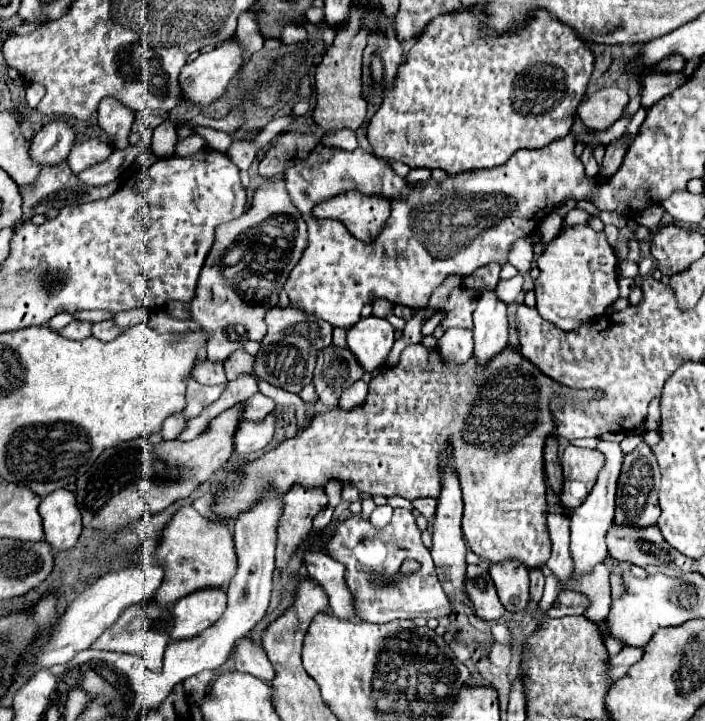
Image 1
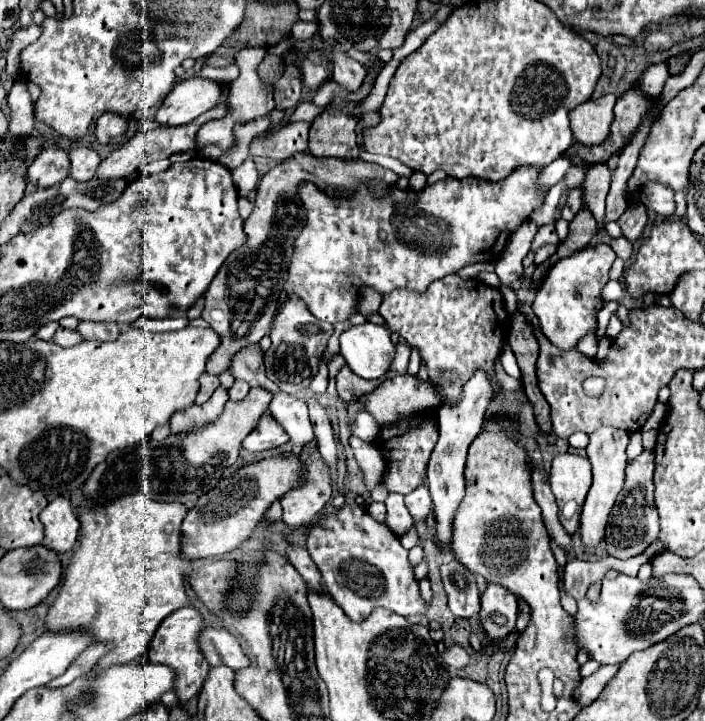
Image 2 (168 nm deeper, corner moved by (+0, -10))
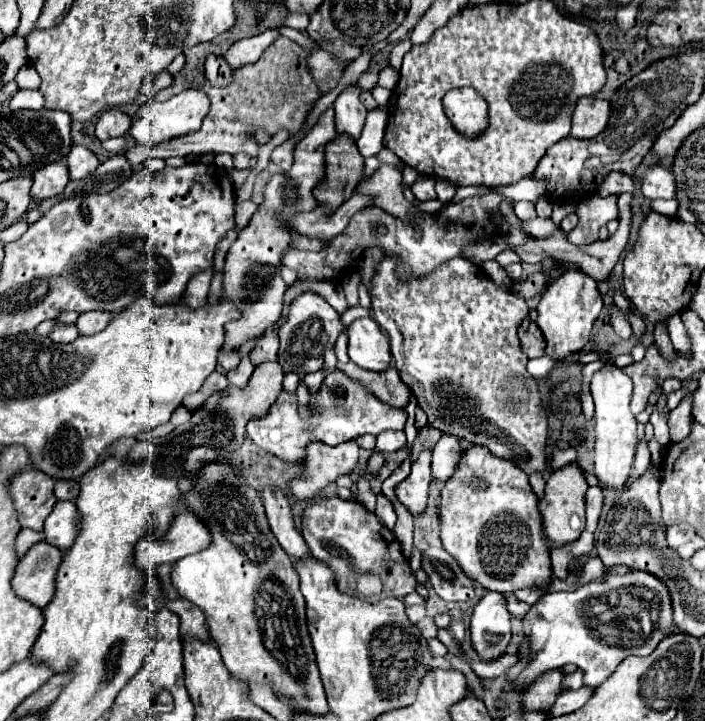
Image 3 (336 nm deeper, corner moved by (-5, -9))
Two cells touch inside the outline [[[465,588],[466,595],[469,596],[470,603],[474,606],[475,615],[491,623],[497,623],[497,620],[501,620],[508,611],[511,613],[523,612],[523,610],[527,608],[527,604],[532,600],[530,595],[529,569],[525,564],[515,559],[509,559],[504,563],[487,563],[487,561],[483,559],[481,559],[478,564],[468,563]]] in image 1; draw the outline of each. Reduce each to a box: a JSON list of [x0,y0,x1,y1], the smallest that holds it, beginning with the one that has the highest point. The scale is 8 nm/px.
[[465,559,508,623],[489,560,531,612]]

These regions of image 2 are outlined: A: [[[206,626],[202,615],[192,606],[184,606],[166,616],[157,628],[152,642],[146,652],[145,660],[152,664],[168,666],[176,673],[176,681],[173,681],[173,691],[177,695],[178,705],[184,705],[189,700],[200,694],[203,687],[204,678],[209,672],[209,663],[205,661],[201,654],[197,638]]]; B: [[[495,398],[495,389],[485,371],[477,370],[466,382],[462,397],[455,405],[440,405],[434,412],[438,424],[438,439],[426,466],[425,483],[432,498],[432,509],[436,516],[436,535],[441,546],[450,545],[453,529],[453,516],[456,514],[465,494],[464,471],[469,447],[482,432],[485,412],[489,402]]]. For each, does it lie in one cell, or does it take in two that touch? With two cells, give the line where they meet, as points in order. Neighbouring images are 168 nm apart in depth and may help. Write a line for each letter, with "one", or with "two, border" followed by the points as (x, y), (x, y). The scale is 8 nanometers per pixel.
A: one
B: one

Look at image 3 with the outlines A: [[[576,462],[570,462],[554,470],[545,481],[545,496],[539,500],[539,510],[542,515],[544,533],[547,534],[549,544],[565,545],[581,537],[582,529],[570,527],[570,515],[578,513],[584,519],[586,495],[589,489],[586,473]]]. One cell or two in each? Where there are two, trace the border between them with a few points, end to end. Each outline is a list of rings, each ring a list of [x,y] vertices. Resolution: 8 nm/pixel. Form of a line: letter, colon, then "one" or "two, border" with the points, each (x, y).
A: one

